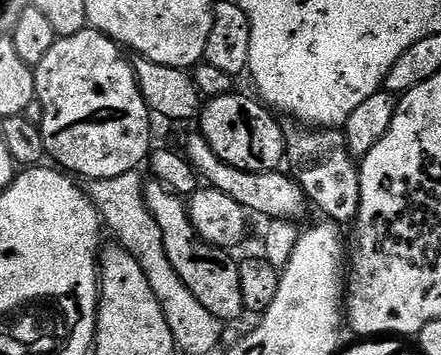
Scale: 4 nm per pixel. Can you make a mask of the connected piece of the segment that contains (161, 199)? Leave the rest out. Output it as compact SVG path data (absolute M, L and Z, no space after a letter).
M148 181L144 185L143 195L153 220L157 220L157 228L161 228L165 256L169 256L173 272L181 276L181 284L185 284L185 288L189 288L189 292L193 292L193 296L197 296L197 300L201 300L201 304L220 321L229 322L243 316L245 311L241 300L239 262L231 259L224 247L209 244L195 231L189 220L186 201L167 189L165 184Z

